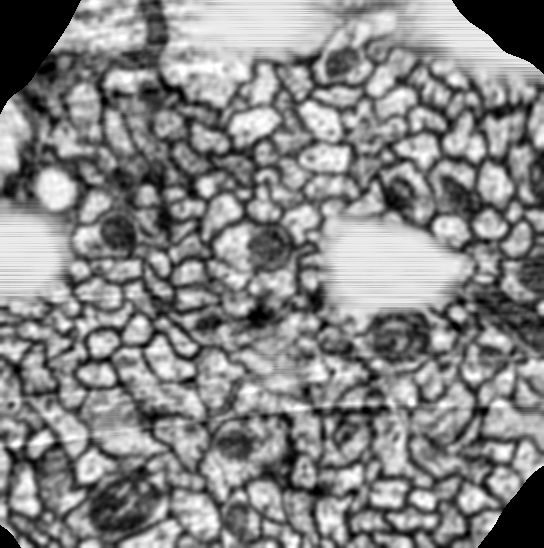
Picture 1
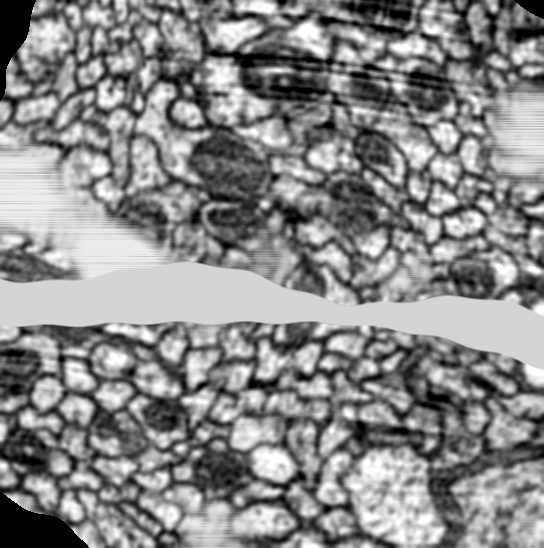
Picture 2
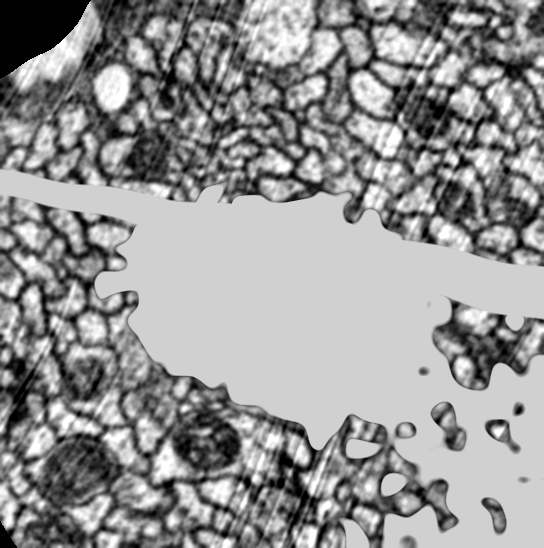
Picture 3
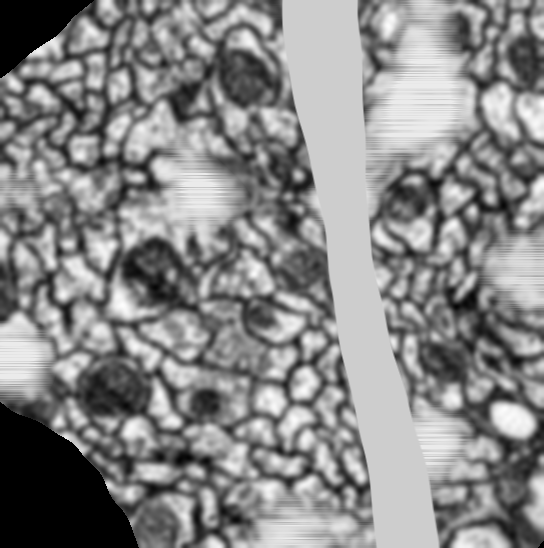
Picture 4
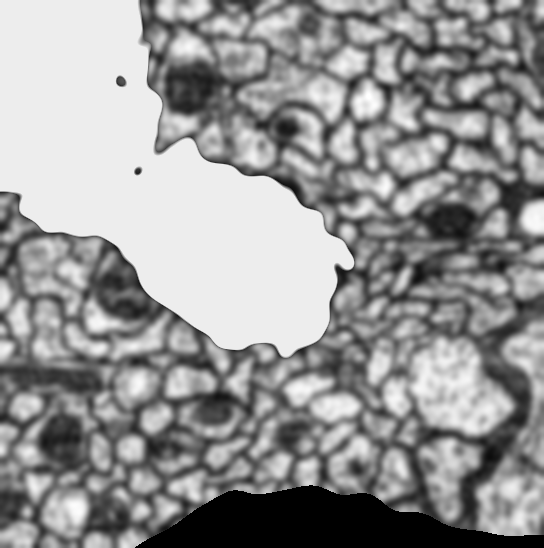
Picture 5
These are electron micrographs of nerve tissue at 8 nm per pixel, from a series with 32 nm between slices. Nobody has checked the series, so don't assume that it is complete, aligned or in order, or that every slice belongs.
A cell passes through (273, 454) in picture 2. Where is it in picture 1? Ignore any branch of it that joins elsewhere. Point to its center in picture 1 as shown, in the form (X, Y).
(324, 122)

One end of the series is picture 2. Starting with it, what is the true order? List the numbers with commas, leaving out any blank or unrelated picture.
2, 3, 4, 5, 1

